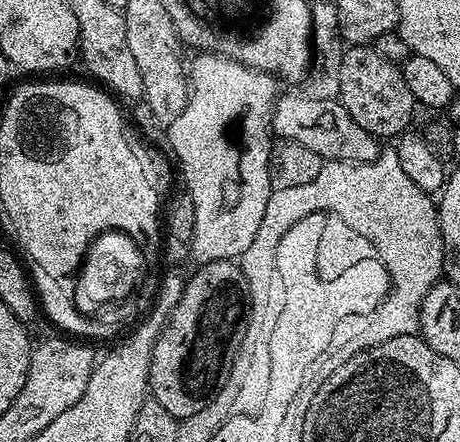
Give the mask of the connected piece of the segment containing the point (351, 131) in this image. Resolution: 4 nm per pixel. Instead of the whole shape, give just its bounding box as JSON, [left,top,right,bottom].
[271,93,382,163]

